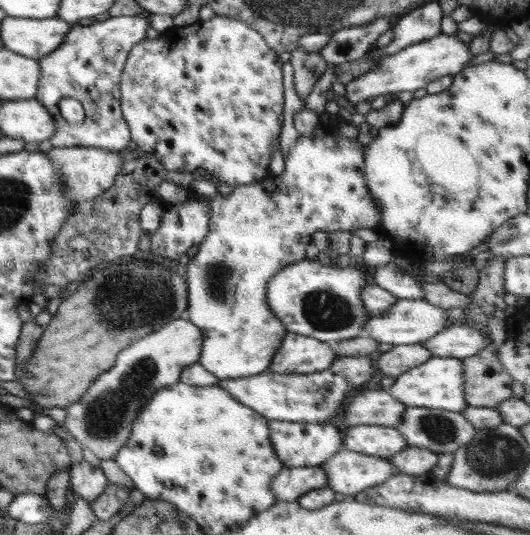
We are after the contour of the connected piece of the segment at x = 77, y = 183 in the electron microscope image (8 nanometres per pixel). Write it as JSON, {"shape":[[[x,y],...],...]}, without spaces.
{"shape":[[[54,147],[45,155],[53,162],[57,171],[61,171],[61,182],[65,186],[65,193],[71,198],[71,202],[74,202],[75,212],[78,204],[100,196],[107,188],[112,186],[127,154],[126,152],[108,151],[107,149],[93,147]]]}

